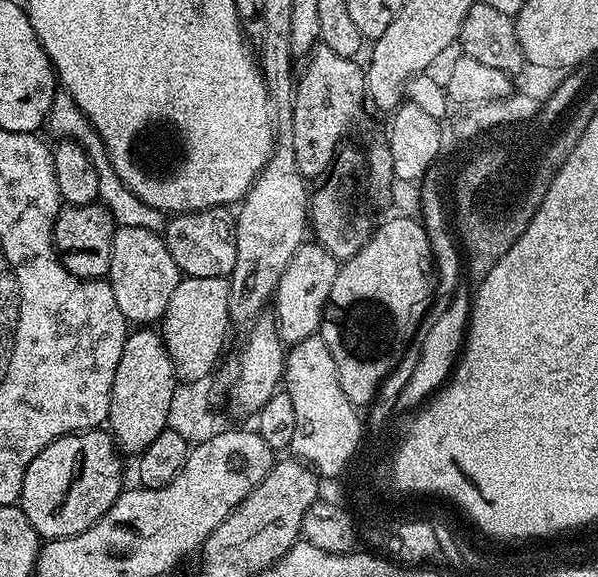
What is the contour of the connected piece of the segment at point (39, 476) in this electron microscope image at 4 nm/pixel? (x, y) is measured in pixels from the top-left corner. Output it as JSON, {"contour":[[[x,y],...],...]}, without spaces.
{"contour":[[[106,430],[79,431],[53,441],[25,469],[18,506],[44,540],[73,537],[89,529],[125,490],[121,452]]]}

